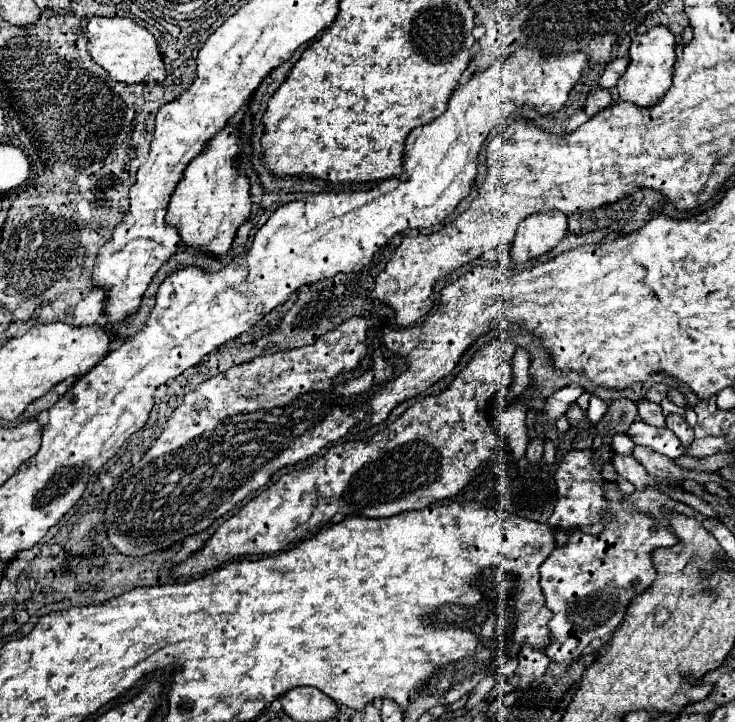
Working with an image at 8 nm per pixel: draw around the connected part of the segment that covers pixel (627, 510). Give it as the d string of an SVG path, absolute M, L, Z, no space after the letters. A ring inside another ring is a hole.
M614 480L604 486L604 496L615 515L610 528L604 528L600 536L590 536L582 530L572 532L570 540L556 548L540 568L540 586L546 596L546 606L554 610L548 624L554 640L544 650L552 662L572 662L582 654L584 644L588 646L592 640L612 634L636 592L644 592L654 582L656 572L650 552L658 546L672 546L678 542L668 528L628 506L615 486L617 483ZM578 640L582 640L582 644L578 644Z

